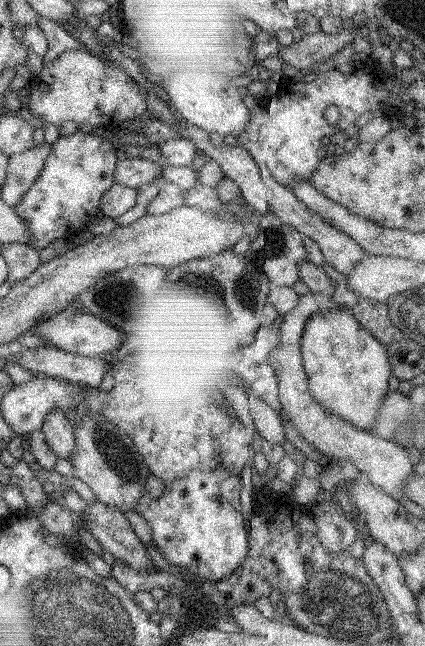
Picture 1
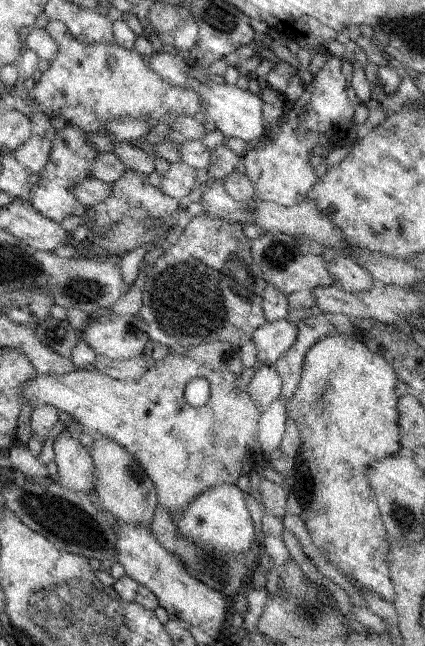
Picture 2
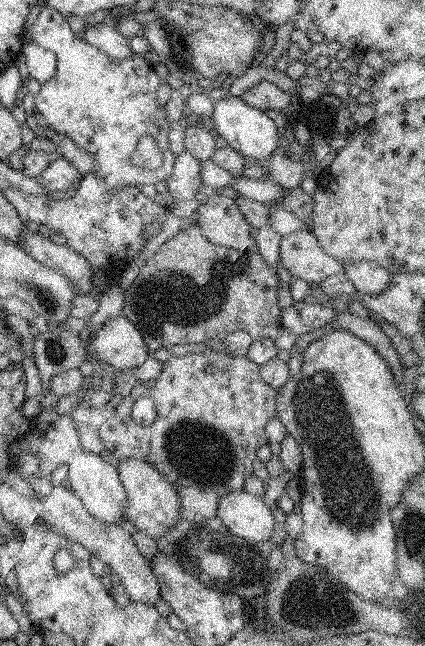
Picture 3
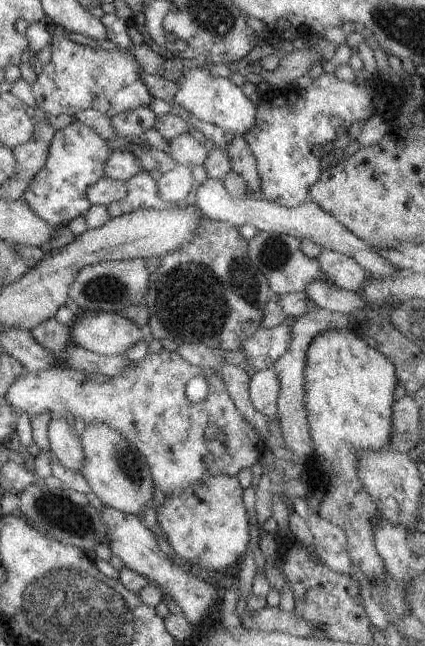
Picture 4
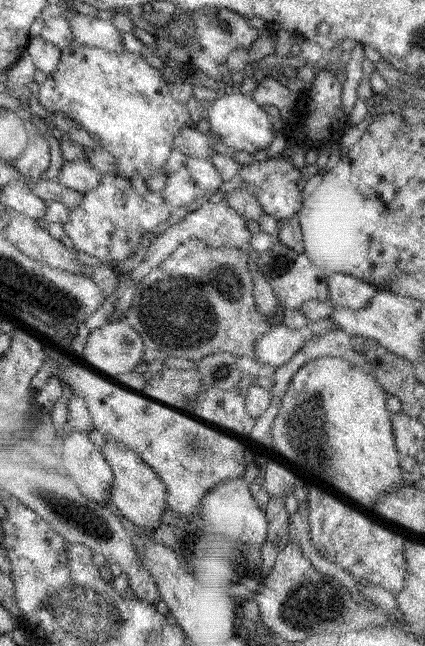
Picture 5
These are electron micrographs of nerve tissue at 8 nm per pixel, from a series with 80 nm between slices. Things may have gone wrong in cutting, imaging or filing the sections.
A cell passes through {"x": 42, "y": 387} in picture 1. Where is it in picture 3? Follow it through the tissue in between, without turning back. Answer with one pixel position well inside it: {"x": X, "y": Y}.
{"x": 212, "y": 410}

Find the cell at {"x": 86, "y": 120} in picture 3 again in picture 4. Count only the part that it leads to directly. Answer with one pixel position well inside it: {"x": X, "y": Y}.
{"x": 78, "y": 78}

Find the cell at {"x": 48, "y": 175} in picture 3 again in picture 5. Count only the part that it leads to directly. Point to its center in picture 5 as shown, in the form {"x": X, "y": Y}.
{"x": 78, "y": 176}

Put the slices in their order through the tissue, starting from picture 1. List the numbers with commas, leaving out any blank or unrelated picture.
1, 4, 2, 5, 3

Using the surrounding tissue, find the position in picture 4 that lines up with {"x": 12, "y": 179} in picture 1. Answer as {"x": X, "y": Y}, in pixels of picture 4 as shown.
{"x": 12, "y": 170}

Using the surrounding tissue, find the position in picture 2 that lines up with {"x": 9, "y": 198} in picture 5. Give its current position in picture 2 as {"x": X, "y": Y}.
{"x": 13, "y": 190}

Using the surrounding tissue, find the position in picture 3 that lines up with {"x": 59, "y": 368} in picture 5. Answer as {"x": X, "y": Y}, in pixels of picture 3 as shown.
{"x": 44, "y": 393}

